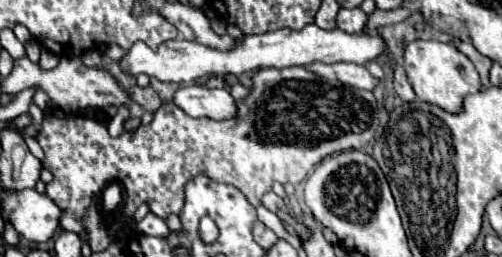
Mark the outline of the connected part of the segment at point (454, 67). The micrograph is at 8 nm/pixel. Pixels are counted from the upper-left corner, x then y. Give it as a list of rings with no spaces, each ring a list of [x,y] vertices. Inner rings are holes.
[[[423,39],[409,43],[405,47],[403,69],[407,71],[409,83],[419,101],[433,103],[449,113],[461,111],[463,97],[469,93],[477,93],[481,89],[481,81],[479,81],[479,73],[477,73],[475,65],[469,61],[467,55],[463,55],[461,51],[453,49],[447,43],[423,41]]]

